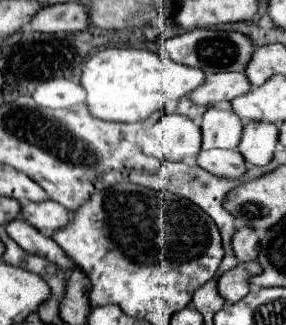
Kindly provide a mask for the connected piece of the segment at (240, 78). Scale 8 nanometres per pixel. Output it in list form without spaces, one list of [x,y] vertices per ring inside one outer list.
[[[220,72],[210,74],[206,82],[190,94],[190,100],[198,106],[214,106],[222,100],[234,100],[244,92],[250,92],[252,84],[244,72]]]

